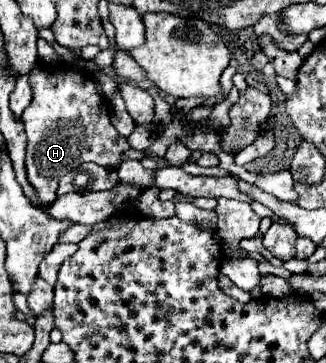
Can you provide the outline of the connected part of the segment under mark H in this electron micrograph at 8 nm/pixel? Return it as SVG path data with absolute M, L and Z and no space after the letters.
M38 61L38 65L30 71L30 85L32 85L32 103L28 105L20 121L28 135L26 147L28 181L38 191L42 203L52 203L56 199L58 177L80 167L84 161L92 161L108 169L118 167L120 155L128 151L130 145L112 127L108 111L102 111L104 97L96 91L96 81L90 73L76 69L72 65L66 67L66 63L58 61L56 63Z

